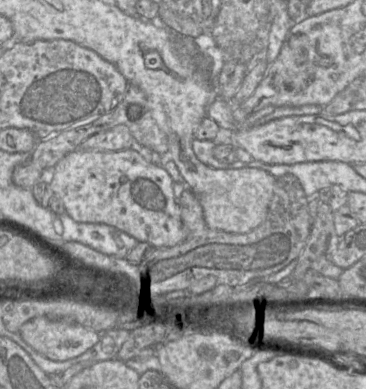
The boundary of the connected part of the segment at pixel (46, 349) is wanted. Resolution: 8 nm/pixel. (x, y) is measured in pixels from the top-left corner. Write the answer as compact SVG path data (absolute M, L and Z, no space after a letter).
M36 317L18 333L33 349L52 361L66 361L92 348L100 334L73 321Z

